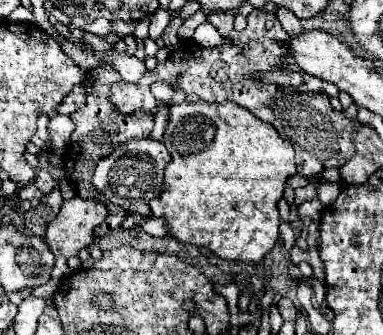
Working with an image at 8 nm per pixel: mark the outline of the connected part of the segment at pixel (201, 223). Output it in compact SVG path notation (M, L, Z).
M206 100L172 104L162 142L170 150L172 162L164 172L160 198L150 202L152 216L164 218L168 234L178 242L206 246L220 258L260 262L280 236L278 200L284 194L286 178L296 172L292 144L282 140L272 124L258 120L246 108L234 102L210 104Z

